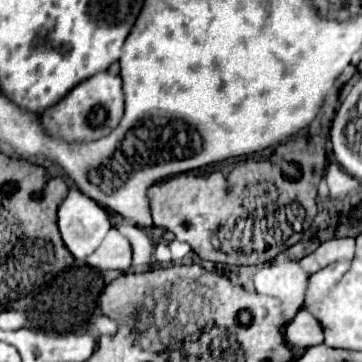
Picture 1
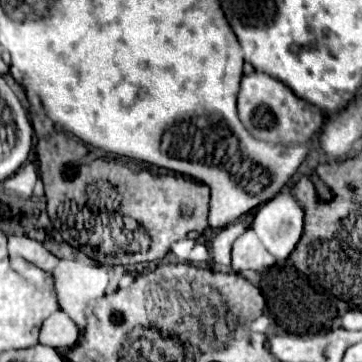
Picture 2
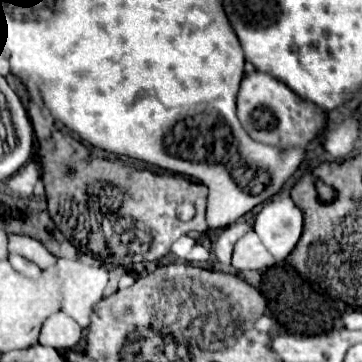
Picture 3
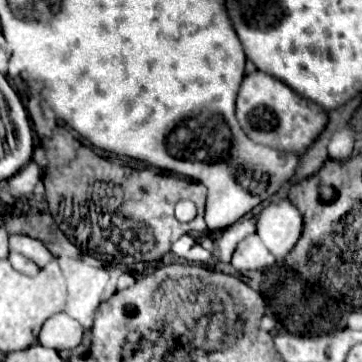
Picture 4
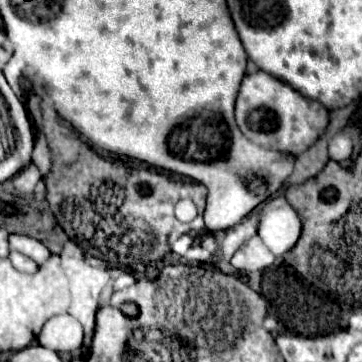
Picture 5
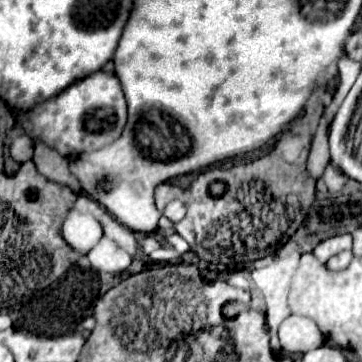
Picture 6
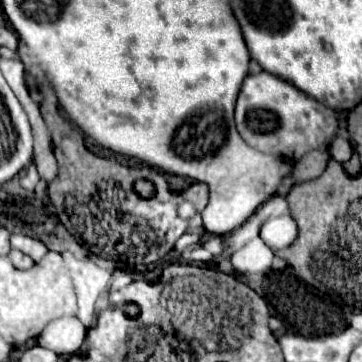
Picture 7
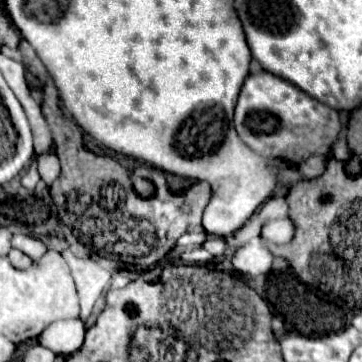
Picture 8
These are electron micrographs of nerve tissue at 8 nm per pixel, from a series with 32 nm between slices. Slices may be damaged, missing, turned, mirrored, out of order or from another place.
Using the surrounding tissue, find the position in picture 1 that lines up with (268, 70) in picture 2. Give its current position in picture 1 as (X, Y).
(93, 70)

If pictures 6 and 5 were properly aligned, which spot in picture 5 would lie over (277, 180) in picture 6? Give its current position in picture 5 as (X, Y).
(84, 180)

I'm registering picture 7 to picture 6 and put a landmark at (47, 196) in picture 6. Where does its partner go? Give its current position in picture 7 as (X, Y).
(314, 196)

